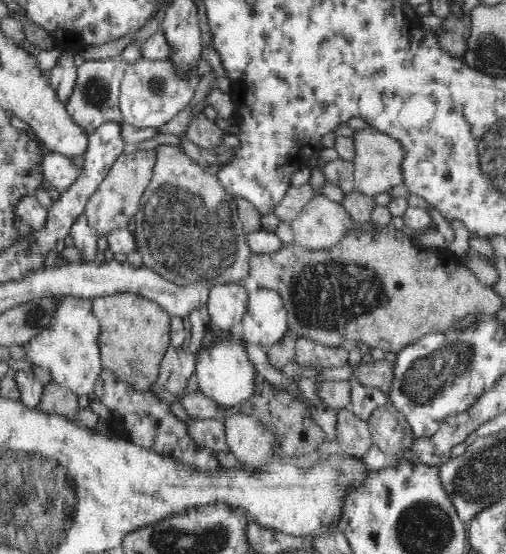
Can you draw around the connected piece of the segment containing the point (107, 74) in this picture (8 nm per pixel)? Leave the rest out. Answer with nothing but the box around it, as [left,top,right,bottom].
[65,57,128,137]

